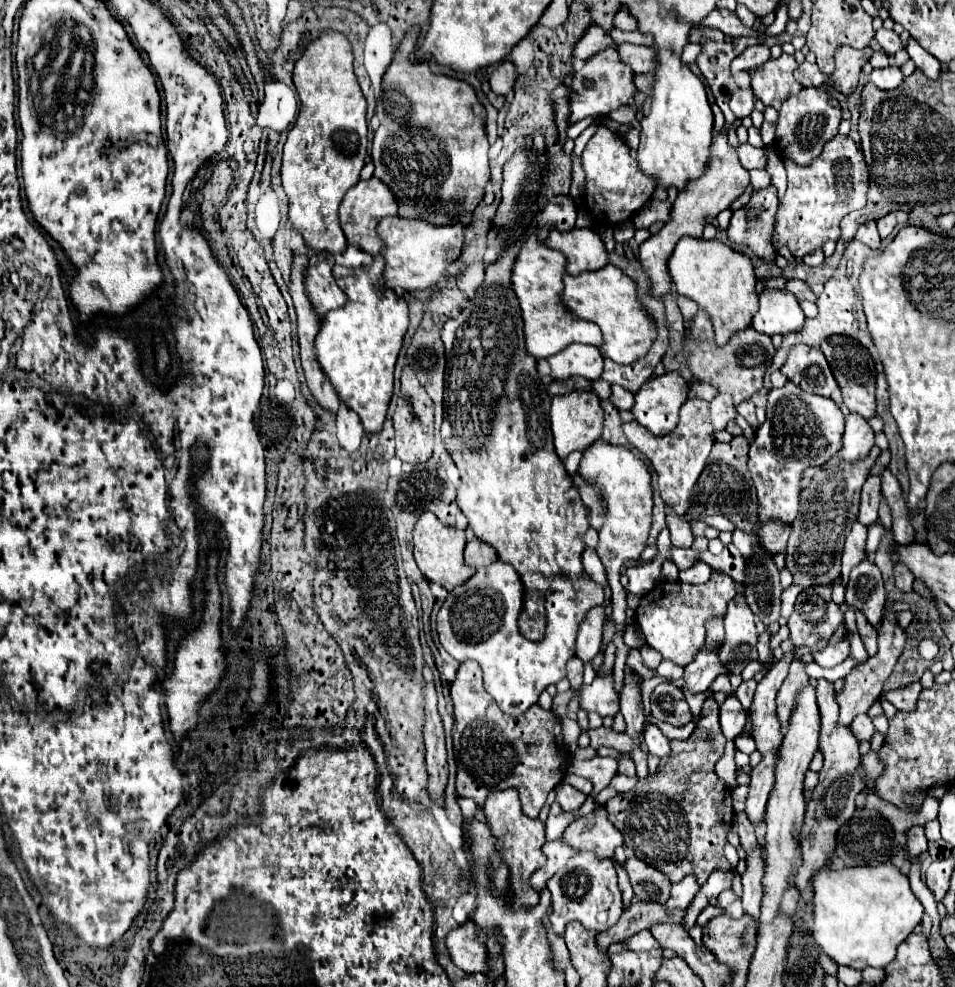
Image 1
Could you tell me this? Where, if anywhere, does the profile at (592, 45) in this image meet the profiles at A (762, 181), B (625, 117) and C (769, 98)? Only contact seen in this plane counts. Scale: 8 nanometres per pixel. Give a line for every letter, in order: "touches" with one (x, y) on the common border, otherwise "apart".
A: apart
B: apart
C: apart

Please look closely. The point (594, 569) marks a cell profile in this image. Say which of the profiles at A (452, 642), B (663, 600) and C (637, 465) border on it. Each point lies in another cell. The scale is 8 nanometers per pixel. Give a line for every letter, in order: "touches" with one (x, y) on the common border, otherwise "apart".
A: touches (593, 580)
B: apart
C: touches (603, 565)

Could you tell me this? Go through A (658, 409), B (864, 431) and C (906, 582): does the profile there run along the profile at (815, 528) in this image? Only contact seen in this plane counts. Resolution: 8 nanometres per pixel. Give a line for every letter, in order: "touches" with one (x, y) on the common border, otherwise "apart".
A: apart
B: touches (857, 460)
C: apart

